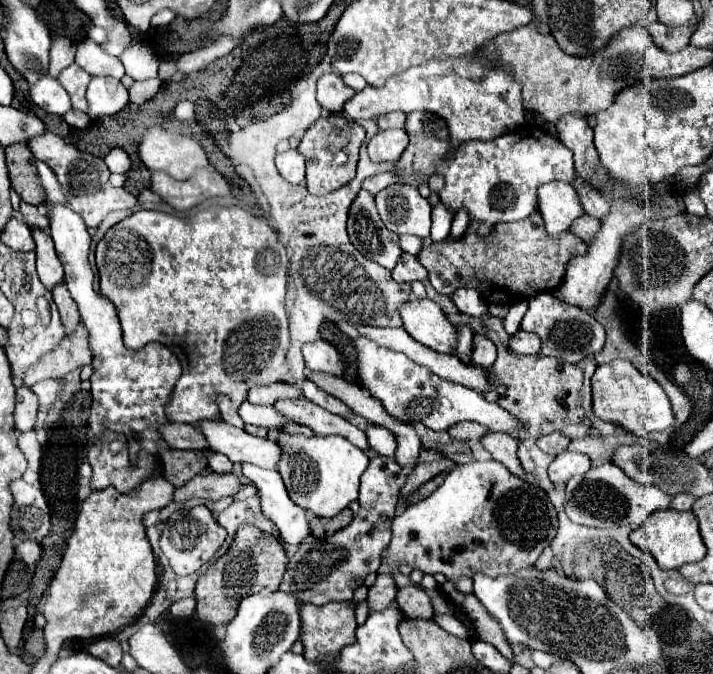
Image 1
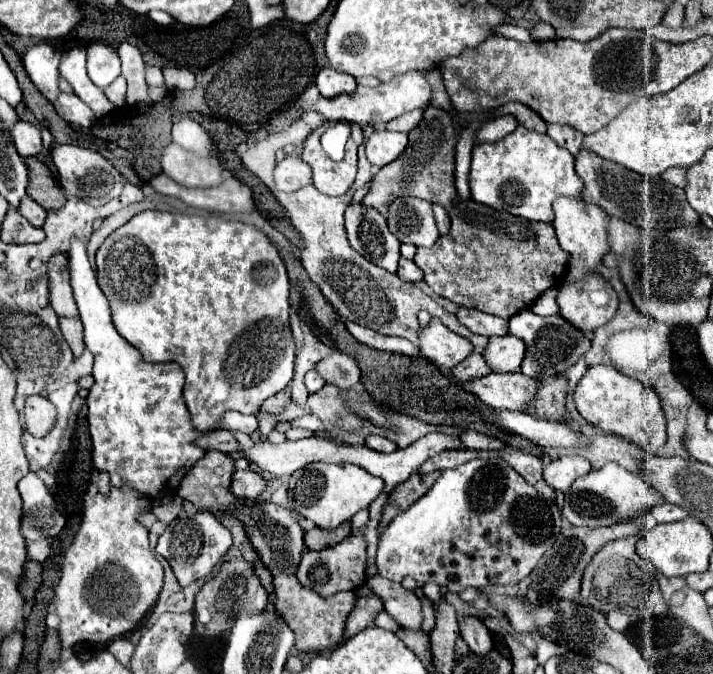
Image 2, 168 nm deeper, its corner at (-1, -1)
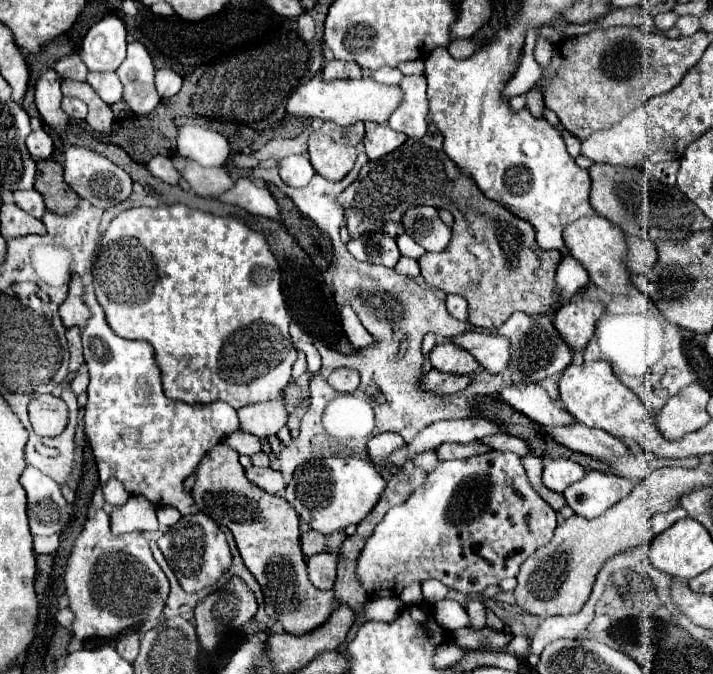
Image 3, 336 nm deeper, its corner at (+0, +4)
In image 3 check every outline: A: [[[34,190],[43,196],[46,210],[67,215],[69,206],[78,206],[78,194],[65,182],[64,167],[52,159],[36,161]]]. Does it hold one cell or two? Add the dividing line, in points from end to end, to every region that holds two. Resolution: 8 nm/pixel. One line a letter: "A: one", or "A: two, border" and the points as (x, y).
A: one

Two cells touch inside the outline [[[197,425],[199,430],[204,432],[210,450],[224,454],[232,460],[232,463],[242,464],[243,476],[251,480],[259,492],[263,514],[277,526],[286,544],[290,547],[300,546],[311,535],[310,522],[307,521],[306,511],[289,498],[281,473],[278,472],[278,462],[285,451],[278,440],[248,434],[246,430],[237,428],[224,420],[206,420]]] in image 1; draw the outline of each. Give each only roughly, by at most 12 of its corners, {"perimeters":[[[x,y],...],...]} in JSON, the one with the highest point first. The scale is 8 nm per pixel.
{"perimeters":[[[224,420],[197,424],[232,463],[278,469],[284,449]],[[242,463],[263,514],[290,547],[310,532],[281,473]]]}

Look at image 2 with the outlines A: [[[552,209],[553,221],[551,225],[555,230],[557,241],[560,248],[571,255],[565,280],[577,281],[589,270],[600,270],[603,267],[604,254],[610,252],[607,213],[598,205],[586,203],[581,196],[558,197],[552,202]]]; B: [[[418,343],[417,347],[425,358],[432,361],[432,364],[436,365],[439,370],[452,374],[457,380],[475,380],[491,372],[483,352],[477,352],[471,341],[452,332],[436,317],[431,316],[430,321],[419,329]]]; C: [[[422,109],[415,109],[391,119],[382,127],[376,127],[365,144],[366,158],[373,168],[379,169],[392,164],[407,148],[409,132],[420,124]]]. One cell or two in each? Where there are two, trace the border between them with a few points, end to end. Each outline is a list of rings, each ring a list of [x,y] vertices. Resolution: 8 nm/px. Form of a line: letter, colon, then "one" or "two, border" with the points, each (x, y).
A: one
B: two, border (474, 350), (461, 361), (448, 371)
C: two, border (383, 126), (389, 130), (402, 131), (408, 134)

